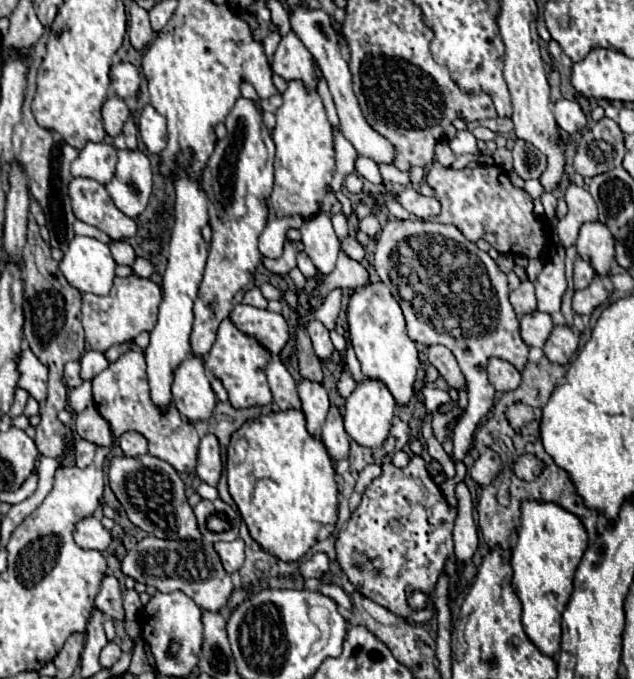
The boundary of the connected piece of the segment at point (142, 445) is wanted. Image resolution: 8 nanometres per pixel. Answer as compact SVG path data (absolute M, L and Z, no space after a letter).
M128 432L126 436L122 436L120 448L122 448L124 456L130 456L130 458L136 458L136 456L142 456L148 452L146 440L142 436L138 436L136 432Z

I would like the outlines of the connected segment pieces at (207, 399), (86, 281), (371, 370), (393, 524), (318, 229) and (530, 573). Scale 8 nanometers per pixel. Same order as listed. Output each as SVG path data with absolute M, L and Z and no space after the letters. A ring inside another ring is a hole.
M188 354L188 358L176 368L172 382L172 398L180 414L186 416L190 422L210 418L216 406L216 394L210 386L200 356Z
M76 236L60 262L64 278L80 292L106 296L112 288L116 262L110 248L96 238Z
M368 282L366 286L352 292L348 304L348 332L356 358L362 364L362 374L382 380L390 388L398 404L408 404L414 394L414 380L420 360L416 342L406 334L402 310L382 282Z
M412 456L410 464L406 468L396 468L392 464L382 466L384 474L376 478L362 496L362 504L352 512L350 520L342 528L336 540L336 552L338 552L338 564L346 572L348 580L370 600L376 604L388 608L396 616L424 624L428 622L436 608L434 608L434 588L438 584L440 574L448 574L452 578L454 574L460 574L460 564L454 554L454 542L452 542L452 526L458 516L458 508L450 506L438 488L438 484L432 480L432 476L426 470L426 462L420 456ZM412 592L424 592L428 596L426 608L412 608L408 598Z
M324 212L324 214L304 222L300 228L300 234L302 234L304 250L312 258L314 266L324 276L330 274L334 270L336 256L340 250L340 242L334 234L334 228L332 228L330 212Z
M524 500L520 512L522 518L516 546L512 550L512 568L516 594L524 610L522 626L542 654L556 656L560 652L562 612L570 600L572 580L578 564L584 558L588 536L578 516L554 502Z

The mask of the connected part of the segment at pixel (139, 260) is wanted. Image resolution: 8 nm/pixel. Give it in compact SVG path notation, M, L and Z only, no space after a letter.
M136 256L134 264L132 264L132 270L134 270L134 274L136 274L136 276L140 276L140 278L150 278L150 276L154 274L156 266L154 266L154 262L152 262L150 258Z

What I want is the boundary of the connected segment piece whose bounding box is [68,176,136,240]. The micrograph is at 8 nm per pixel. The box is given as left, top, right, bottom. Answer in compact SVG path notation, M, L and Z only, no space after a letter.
M82 176L72 178L68 184L68 196L74 216L90 226L100 228L112 240L124 240L136 234L136 222L114 206L100 182Z

